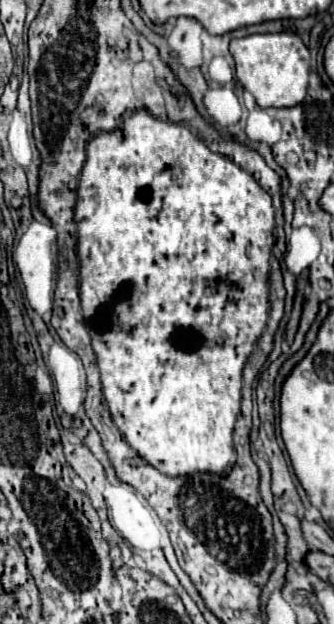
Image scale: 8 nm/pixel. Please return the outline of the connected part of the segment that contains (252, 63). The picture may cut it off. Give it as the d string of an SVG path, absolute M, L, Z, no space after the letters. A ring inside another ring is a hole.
M291 32L279 34L251 34L231 40L231 56L235 58L237 80L247 92L255 96L261 108L289 108L305 98L309 84L311 56L303 40Z

